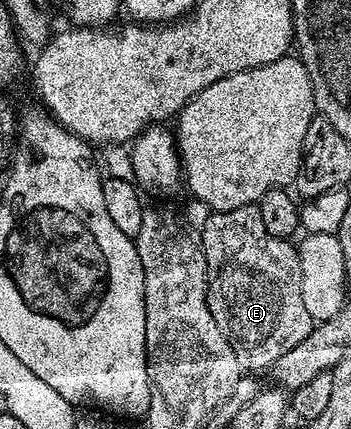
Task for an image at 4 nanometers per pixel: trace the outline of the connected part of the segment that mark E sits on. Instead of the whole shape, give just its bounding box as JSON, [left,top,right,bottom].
[200,204,316,369]

